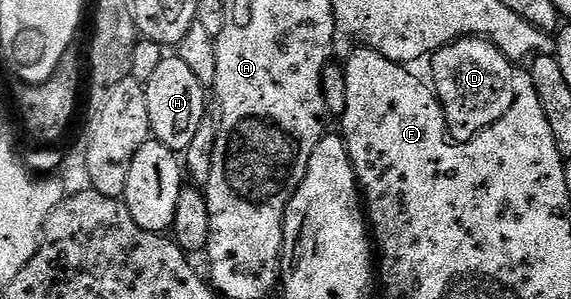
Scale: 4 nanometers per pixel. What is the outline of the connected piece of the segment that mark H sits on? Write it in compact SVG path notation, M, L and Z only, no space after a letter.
M165 56L154 76L144 87L146 108L150 110L151 137L173 152L186 152L193 140L202 133L204 122L204 94L206 87L190 72L179 56Z

